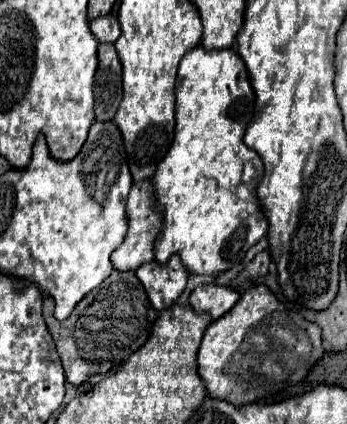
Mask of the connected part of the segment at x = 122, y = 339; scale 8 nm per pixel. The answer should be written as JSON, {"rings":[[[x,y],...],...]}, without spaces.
{"rings":[[[112,271],[110,279],[94,295],[88,295],[78,307],[74,307],[66,323],[54,319],[54,301],[44,299],[44,319],[48,331],[56,343],[56,351],[62,359],[62,367],[70,385],[80,387],[92,375],[108,373],[120,367],[134,351],[138,351],[150,337],[158,313],[154,311],[142,283],[136,279],[134,271]]]}

